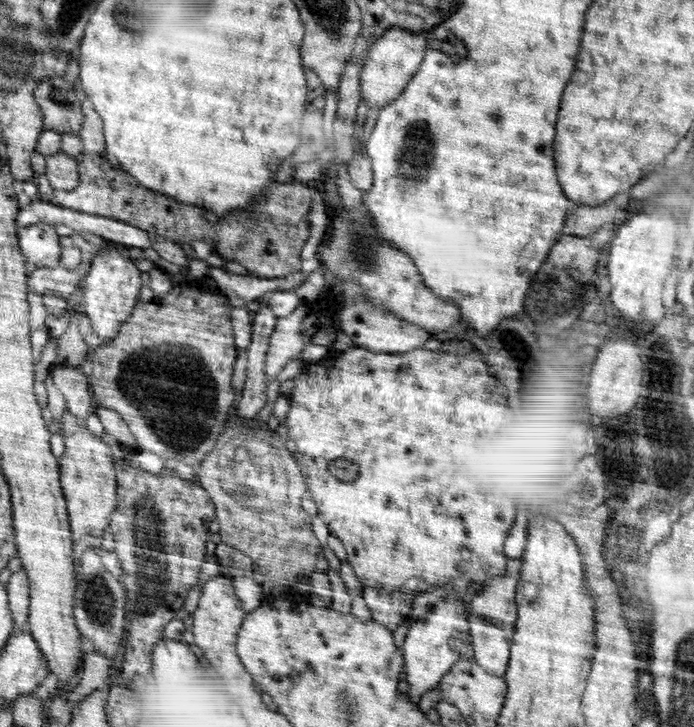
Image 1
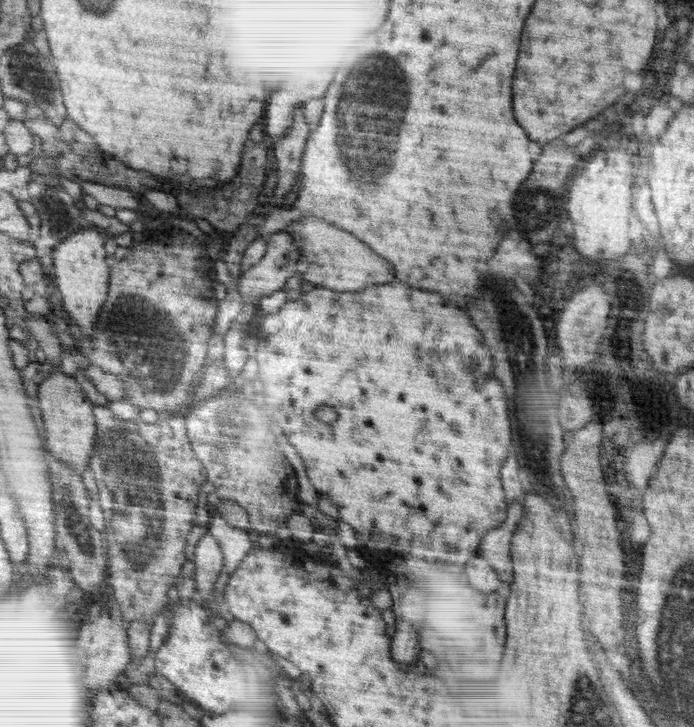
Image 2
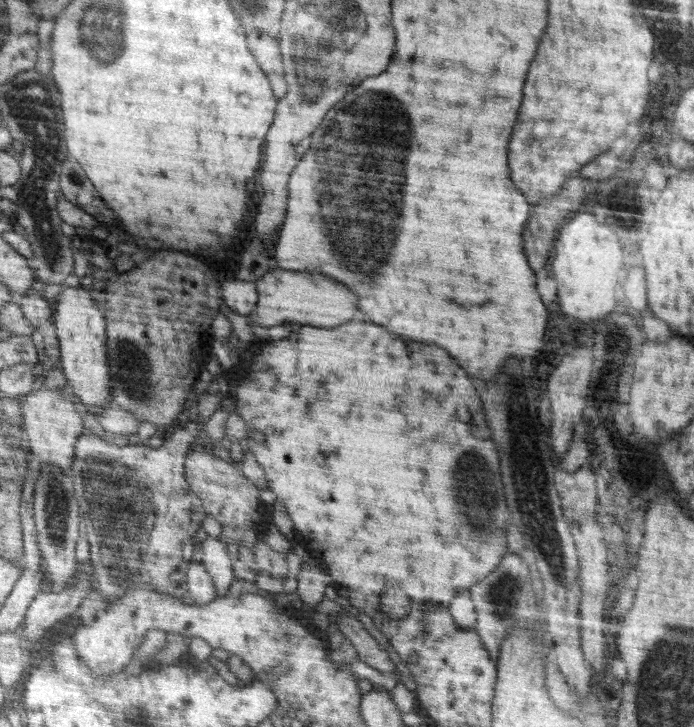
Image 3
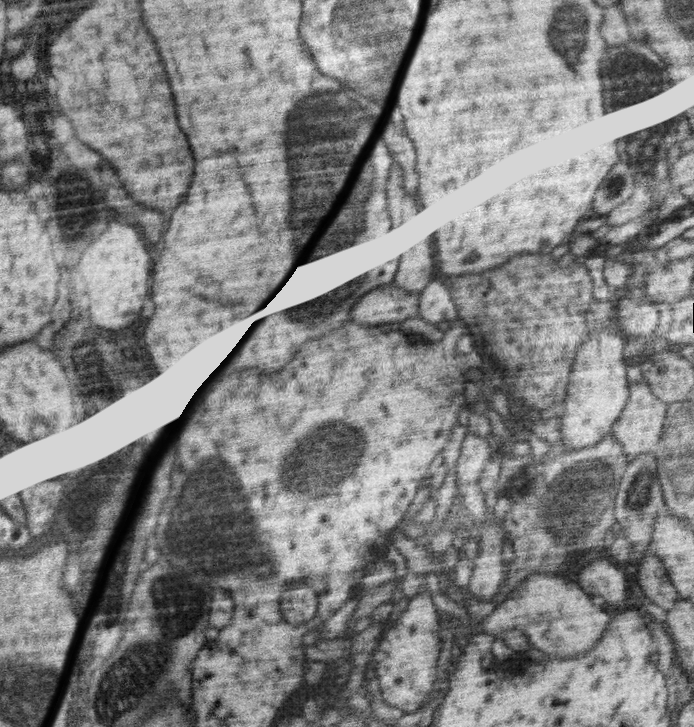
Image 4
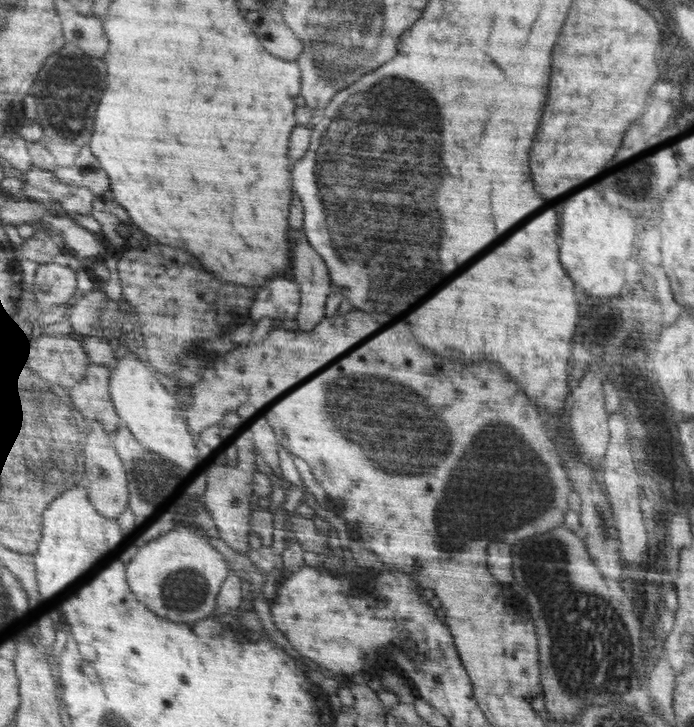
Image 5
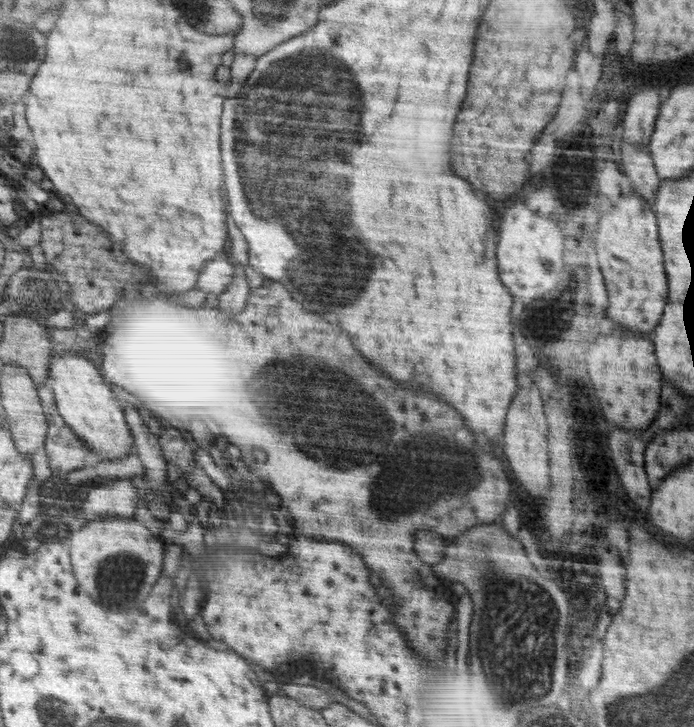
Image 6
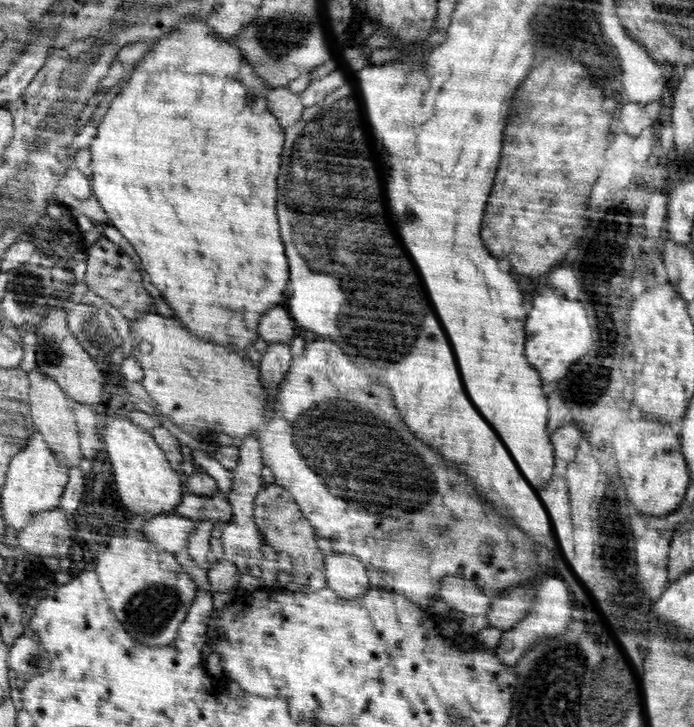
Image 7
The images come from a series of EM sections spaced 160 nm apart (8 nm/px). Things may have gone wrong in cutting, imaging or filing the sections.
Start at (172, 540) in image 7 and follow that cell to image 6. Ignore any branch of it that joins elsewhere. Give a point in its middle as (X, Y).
(117, 498)

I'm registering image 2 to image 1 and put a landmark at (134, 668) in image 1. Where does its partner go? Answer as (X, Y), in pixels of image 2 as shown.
(130, 626)

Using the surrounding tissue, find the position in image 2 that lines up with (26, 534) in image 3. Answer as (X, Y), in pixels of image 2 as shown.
(39, 502)

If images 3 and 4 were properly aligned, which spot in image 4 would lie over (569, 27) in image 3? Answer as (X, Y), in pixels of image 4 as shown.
(129, 24)

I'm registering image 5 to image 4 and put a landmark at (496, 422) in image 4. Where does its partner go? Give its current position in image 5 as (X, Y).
(233, 414)

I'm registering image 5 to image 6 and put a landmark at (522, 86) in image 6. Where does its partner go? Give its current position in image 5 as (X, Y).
(597, 115)

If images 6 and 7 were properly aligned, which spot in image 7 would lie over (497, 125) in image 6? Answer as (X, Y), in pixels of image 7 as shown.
(535, 186)

